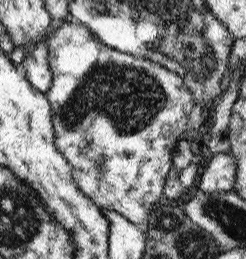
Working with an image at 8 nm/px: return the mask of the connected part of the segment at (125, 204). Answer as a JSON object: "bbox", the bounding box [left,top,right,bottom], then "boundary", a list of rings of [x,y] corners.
{"bbox":[45,18,194,234],"boundary":[[[67,18],[60,21],[58,29],[50,35],[50,39],[46,40],[46,45],[49,47],[49,66],[53,73],[52,86],[45,96],[50,101],[50,106],[53,107],[53,128],[55,132],[55,143],[58,151],[66,156],[70,166],[73,168],[73,178],[78,183],[79,187],[85,194],[93,200],[99,208],[108,208],[117,211],[120,215],[140,227],[145,234],[148,234],[148,218],[153,209],[154,204],[158,199],[163,197],[163,189],[166,177],[170,173],[170,165],[172,165],[172,147],[178,143],[180,135],[186,131],[186,117],[191,113],[194,107],[194,99],[190,88],[184,85],[182,77],[176,72],[170,71],[166,66],[158,65],[149,59],[142,56],[132,55],[124,51],[118,51],[112,47],[108,47],[102,43],[87,28],[81,23],[77,23]]]}

